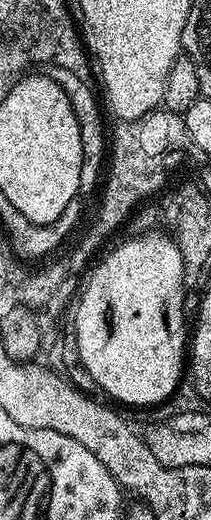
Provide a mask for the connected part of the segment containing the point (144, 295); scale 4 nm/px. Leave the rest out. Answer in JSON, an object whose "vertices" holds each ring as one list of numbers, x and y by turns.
{"vertices":[[145,232,128,236,121,246,114,247,104,259,102,258,91,267,92,279,83,283,74,306,74,329,80,359,109,399,117,398,128,406,159,407,161,403,167,403,175,393,182,381,180,369,183,366,185,369,186,366,182,252,178,252,178,244,174,244,174,240,167,234]]}

